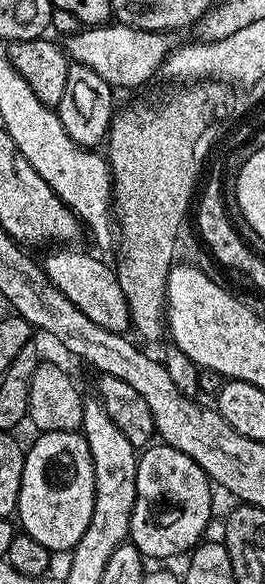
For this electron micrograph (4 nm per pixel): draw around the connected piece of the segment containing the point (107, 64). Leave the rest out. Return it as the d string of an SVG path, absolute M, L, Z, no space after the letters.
M107 22L101 26L86 26L72 33L64 48L73 63L96 70L96 74L100 74L100 78L104 78L111 88L121 90L136 88L153 72L157 73L175 47L174 39L169 32L145 32L127 24Z

